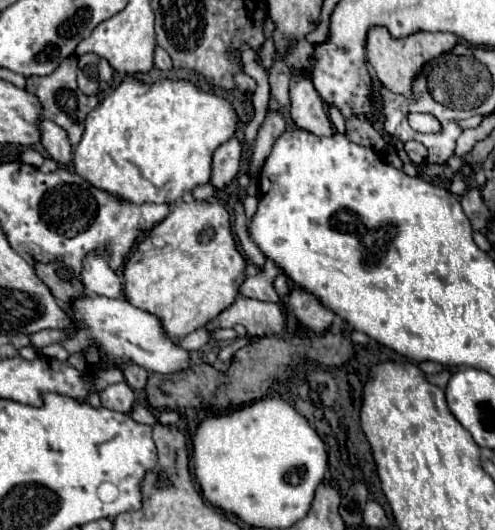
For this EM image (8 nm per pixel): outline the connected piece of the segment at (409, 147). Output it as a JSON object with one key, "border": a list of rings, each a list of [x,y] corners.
{"border":[[[407,141],[405,143],[405,151],[407,151],[407,155],[409,155],[409,159],[413,163],[423,163],[425,157],[427,157],[427,149],[417,141]]]}

